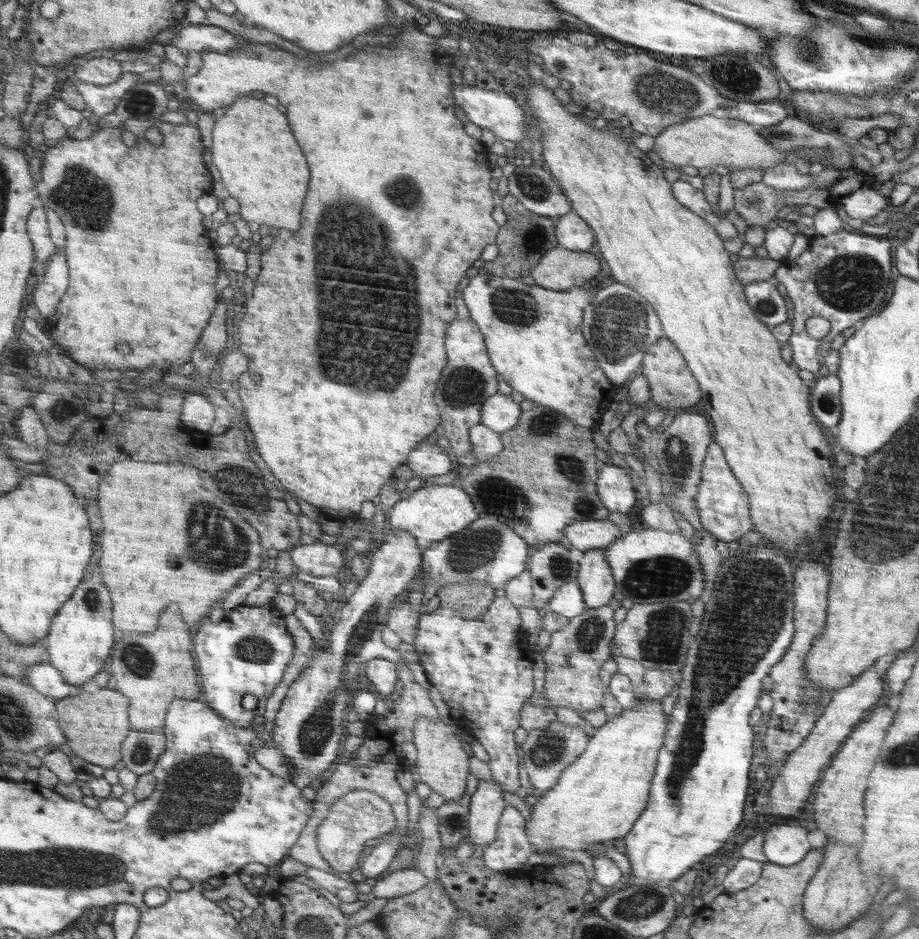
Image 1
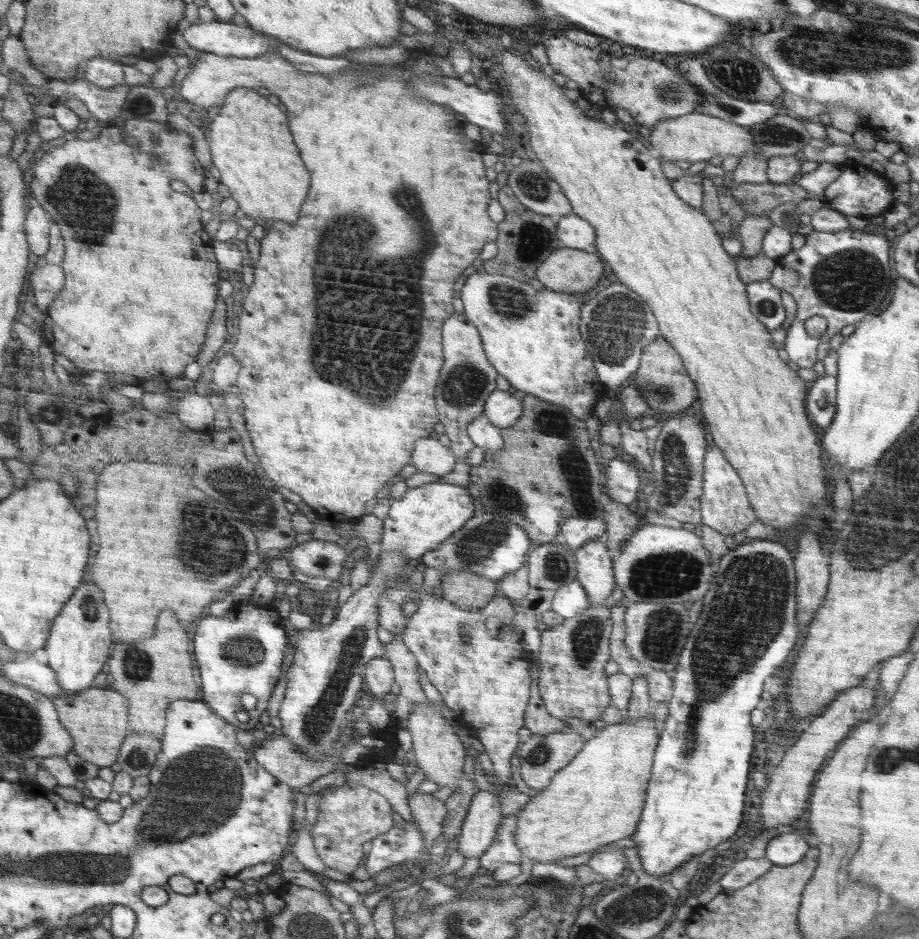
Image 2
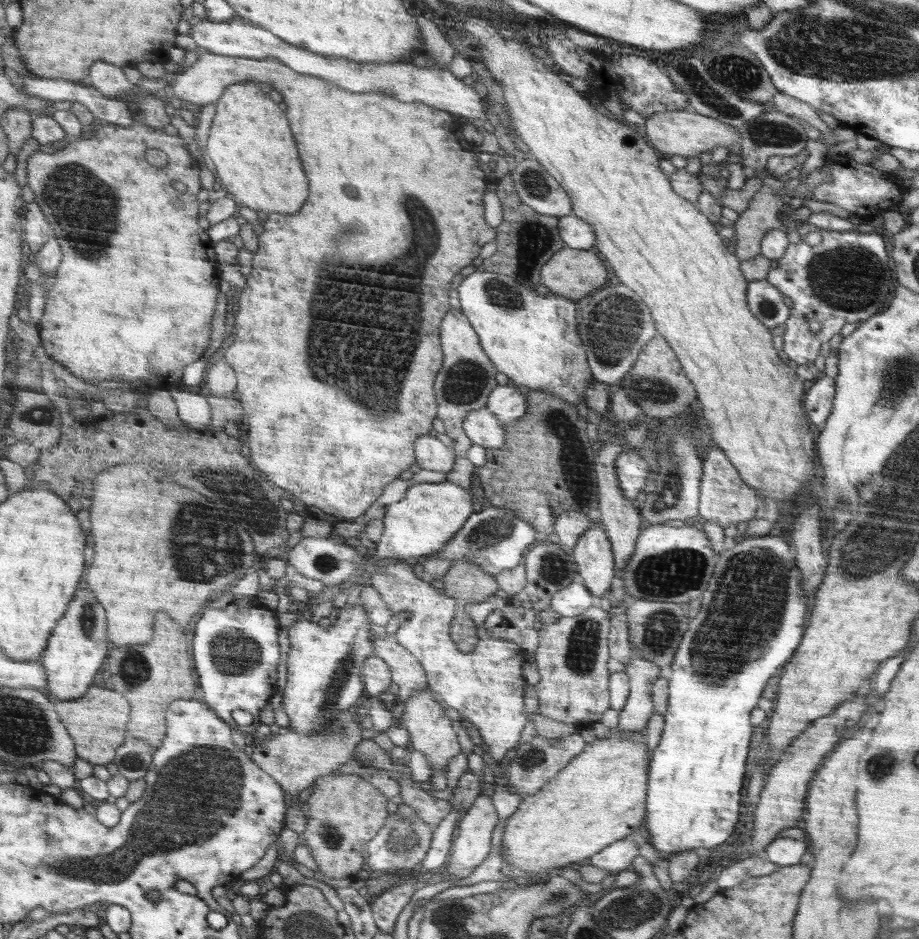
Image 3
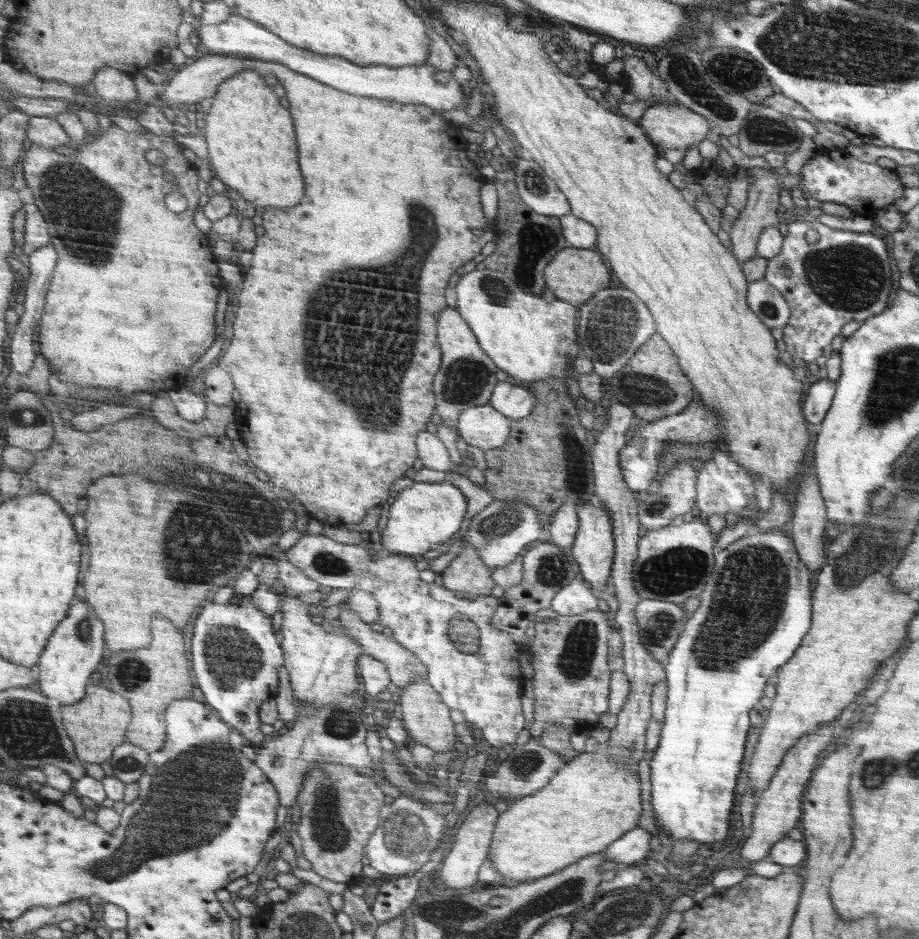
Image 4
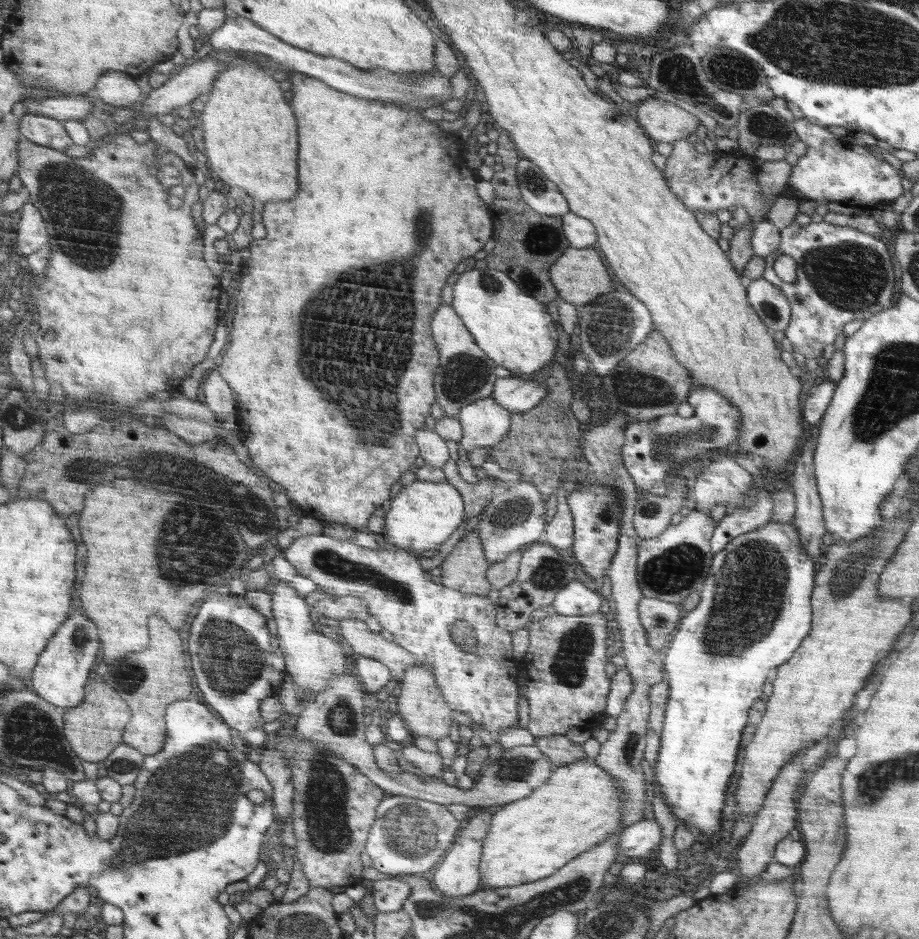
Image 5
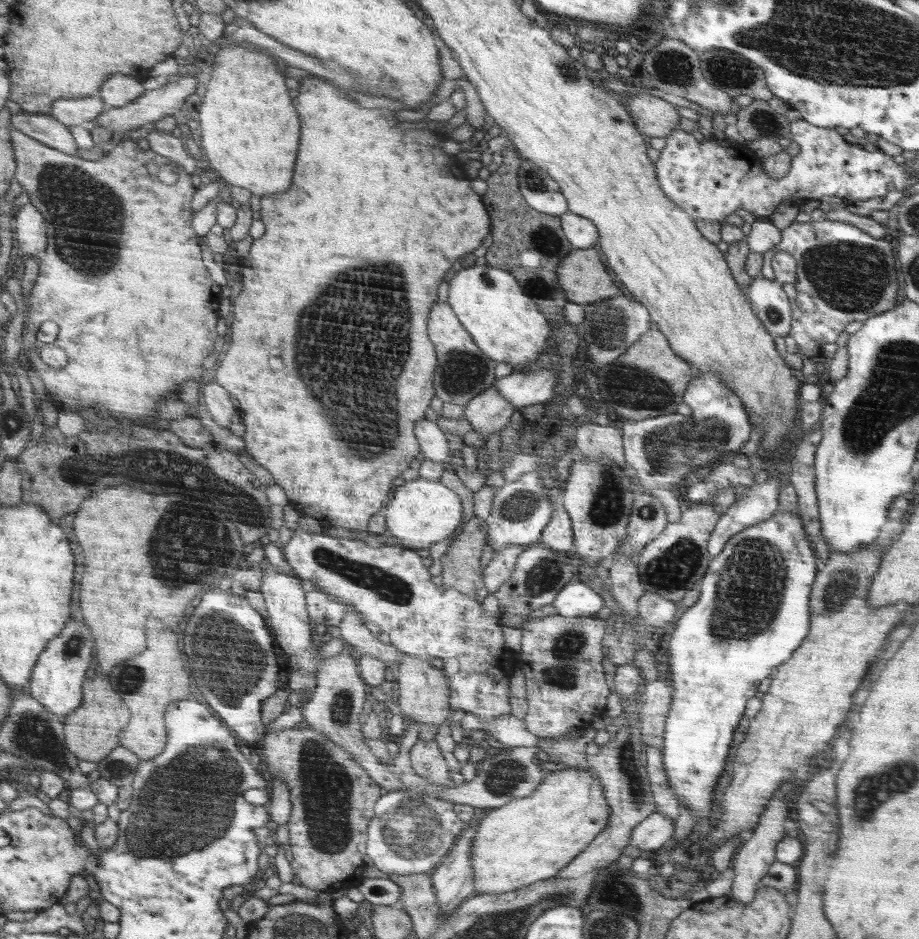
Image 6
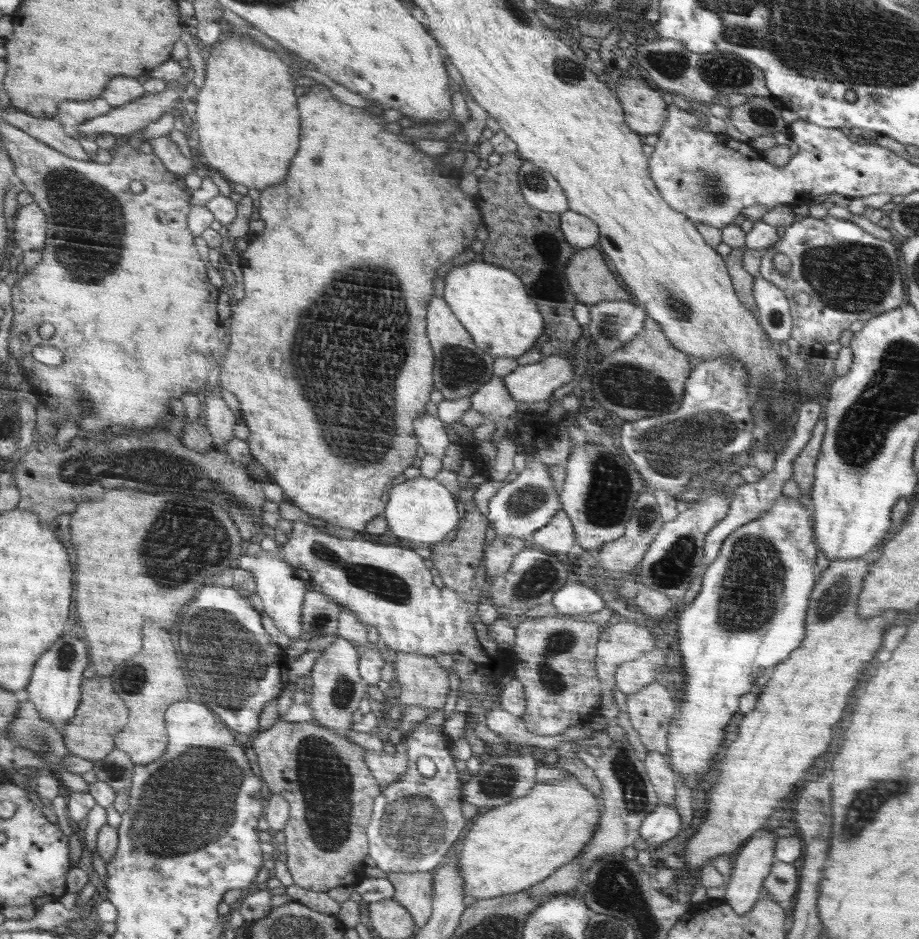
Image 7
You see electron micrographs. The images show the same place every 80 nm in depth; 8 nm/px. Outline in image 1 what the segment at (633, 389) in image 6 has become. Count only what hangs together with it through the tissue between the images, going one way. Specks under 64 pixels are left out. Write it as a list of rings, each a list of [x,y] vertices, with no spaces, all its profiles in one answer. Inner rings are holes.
[[[667,338],[657,340],[644,354],[644,361],[641,365],[640,374],[644,375],[651,386],[651,403],[654,408],[689,408],[693,407],[700,398],[703,398],[702,387],[696,380],[690,367],[687,366],[686,359],[680,352],[679,347],[674,346]]]

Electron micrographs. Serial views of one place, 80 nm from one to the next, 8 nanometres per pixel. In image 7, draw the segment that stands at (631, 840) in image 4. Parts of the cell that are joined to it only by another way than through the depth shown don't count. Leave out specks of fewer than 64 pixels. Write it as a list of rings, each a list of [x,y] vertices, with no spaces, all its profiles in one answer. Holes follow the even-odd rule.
[[[658,802],[656,808],[642,821],[638,843],[640,846],[654,849],[666,844],[680,830],[681,820],[678,811],[663,802]]]

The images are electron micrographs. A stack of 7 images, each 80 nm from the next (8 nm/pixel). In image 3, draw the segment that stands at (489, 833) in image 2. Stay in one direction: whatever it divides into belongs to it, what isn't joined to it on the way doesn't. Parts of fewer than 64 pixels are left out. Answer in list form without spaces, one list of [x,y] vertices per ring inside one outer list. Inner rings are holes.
[[[484,791],[473,802],[457,824],[450,857],[446,863],[446,865],[450,866],[450,869],[446,872],[448,878],[463,879],[470,876],[476,866],[490,855],[492,848],[491,836],[496,824],[498,824],[498,815],[494,808],[494,803],[492,803],[489,793]]]

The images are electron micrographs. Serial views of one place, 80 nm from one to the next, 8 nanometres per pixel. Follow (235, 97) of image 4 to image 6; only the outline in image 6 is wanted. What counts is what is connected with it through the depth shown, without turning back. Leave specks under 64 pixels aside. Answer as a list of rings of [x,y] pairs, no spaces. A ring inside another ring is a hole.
[[[224,44],[220,45],[212,67],[212,76],[206,82],[206,95],[197,110],[200,126],[198,141],[207,157],[205,167],[211,175],[222,179],[229,186],[241,186],[256,196],[286,192],[292,182],[302,124],[298,122],[298,114],[290,102],[288,88],[272,55],[245,45]]]

